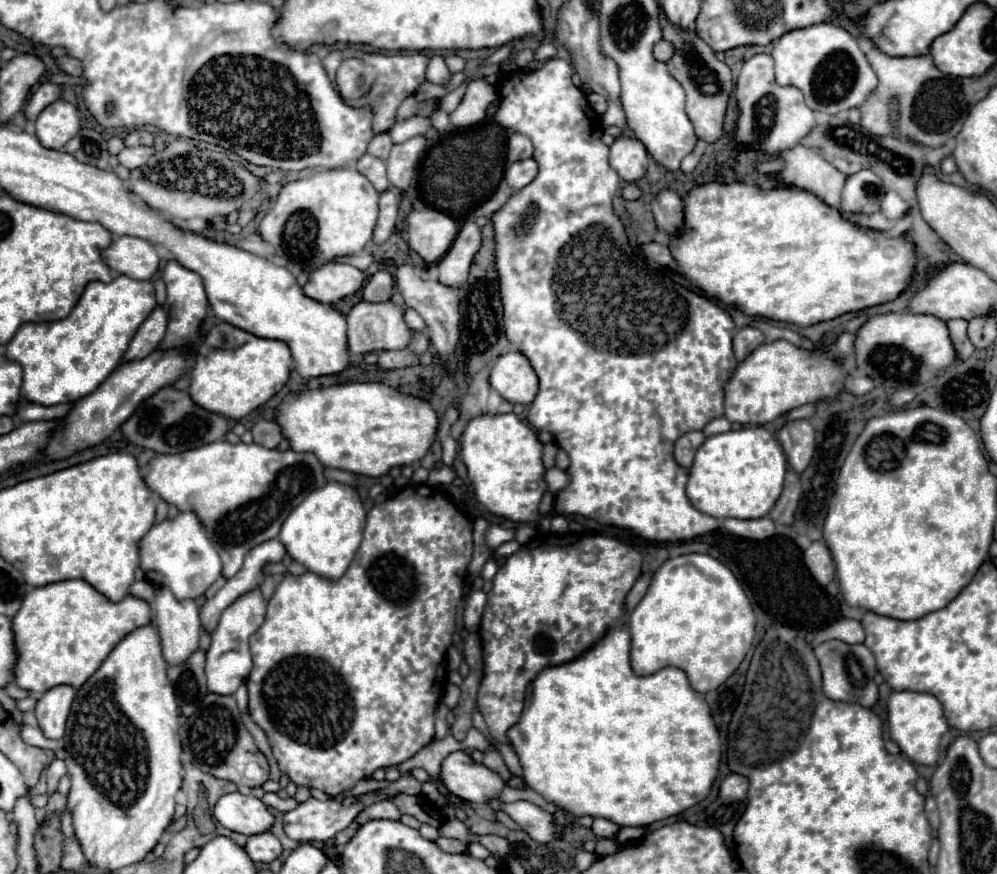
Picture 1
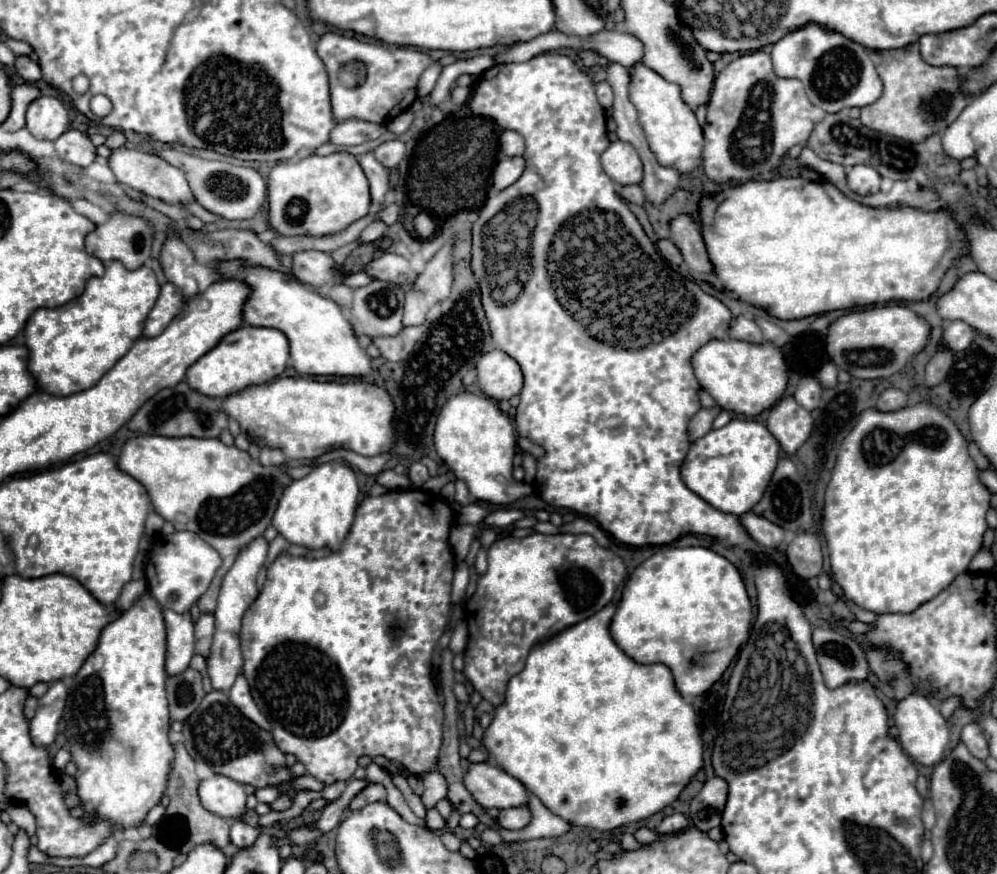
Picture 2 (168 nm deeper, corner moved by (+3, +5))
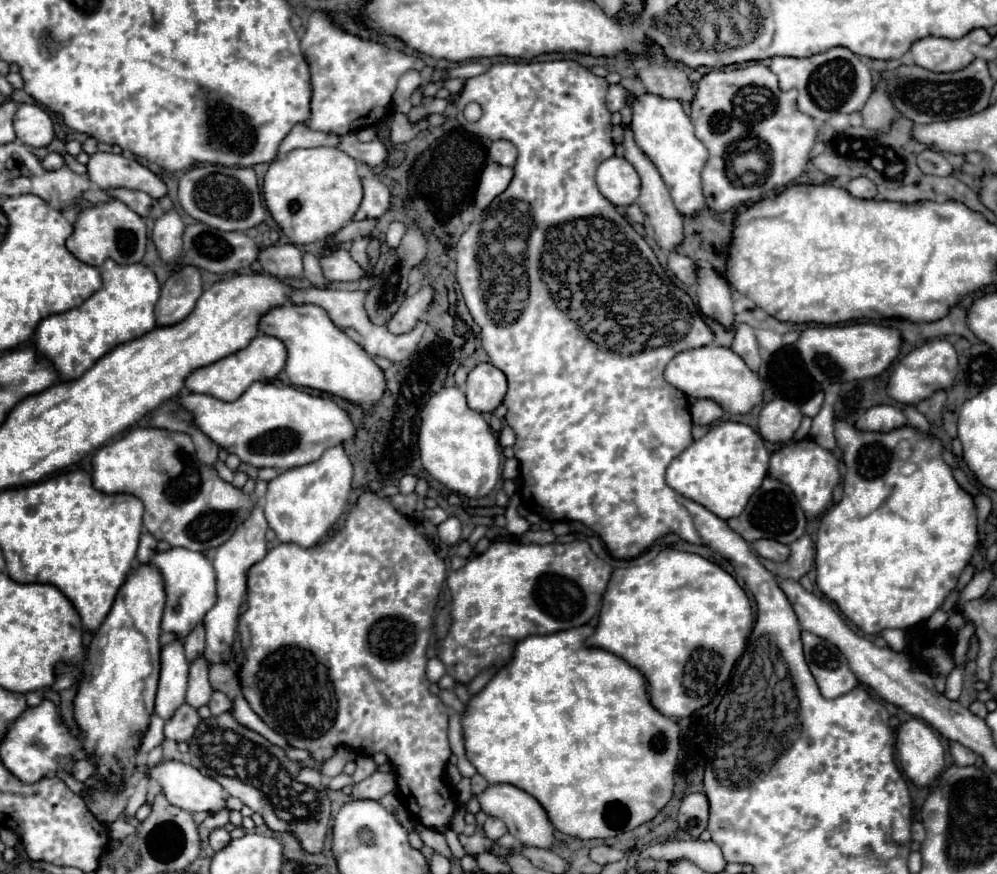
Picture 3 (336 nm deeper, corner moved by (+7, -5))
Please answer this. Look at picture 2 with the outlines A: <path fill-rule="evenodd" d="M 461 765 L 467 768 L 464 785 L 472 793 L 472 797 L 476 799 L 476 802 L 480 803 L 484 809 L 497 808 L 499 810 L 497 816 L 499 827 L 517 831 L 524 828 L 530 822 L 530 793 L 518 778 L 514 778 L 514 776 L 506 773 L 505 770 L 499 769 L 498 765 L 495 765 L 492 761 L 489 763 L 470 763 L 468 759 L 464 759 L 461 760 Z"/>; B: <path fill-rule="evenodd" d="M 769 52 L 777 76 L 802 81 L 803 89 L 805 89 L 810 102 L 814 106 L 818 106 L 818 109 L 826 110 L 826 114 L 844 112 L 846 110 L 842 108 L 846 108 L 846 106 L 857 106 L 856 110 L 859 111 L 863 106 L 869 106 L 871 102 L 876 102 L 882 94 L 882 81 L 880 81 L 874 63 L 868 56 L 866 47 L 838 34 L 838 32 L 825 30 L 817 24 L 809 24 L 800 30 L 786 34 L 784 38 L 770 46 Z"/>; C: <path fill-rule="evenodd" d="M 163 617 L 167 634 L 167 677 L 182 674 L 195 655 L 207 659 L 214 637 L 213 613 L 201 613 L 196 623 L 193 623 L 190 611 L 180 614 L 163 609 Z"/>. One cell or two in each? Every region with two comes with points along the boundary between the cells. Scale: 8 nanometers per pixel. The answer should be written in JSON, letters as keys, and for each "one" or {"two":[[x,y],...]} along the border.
{"A":{"two":[[528,807],[513,806],[499,811]]},"B":"one","C":{"two":[[195,623],[193,649],[195,654]]}}

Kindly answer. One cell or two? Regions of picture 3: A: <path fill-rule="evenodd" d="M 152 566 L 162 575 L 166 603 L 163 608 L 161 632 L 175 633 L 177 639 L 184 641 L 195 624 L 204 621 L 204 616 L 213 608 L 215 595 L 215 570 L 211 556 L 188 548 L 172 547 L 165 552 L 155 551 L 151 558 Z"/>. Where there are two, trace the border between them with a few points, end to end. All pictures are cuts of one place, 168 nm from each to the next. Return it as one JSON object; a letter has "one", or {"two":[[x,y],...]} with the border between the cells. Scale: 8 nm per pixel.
{"A":"one"}

